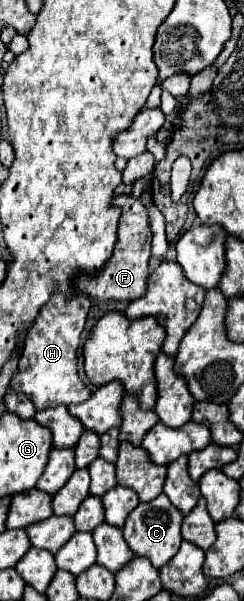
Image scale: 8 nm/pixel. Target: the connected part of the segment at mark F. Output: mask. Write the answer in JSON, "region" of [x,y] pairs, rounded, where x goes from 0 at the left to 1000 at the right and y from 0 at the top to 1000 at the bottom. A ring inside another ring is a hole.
{"region":[[[533,323],[484,326],[475,343],[500,343],[500,363],[484,373],[484,403],[467,413],[467,423],[451,436],[426,443],[426,449],[393,459],[328,459],[311,463],[311,479],[402,496],[402,499],[557,499],[598,486],[607,476],[607,433],[615,433],[615,413],[623,413],[623,386],[615,386],[615,366],[607,366],[607,343],[582,336],[582,329],[549,329]]]}

